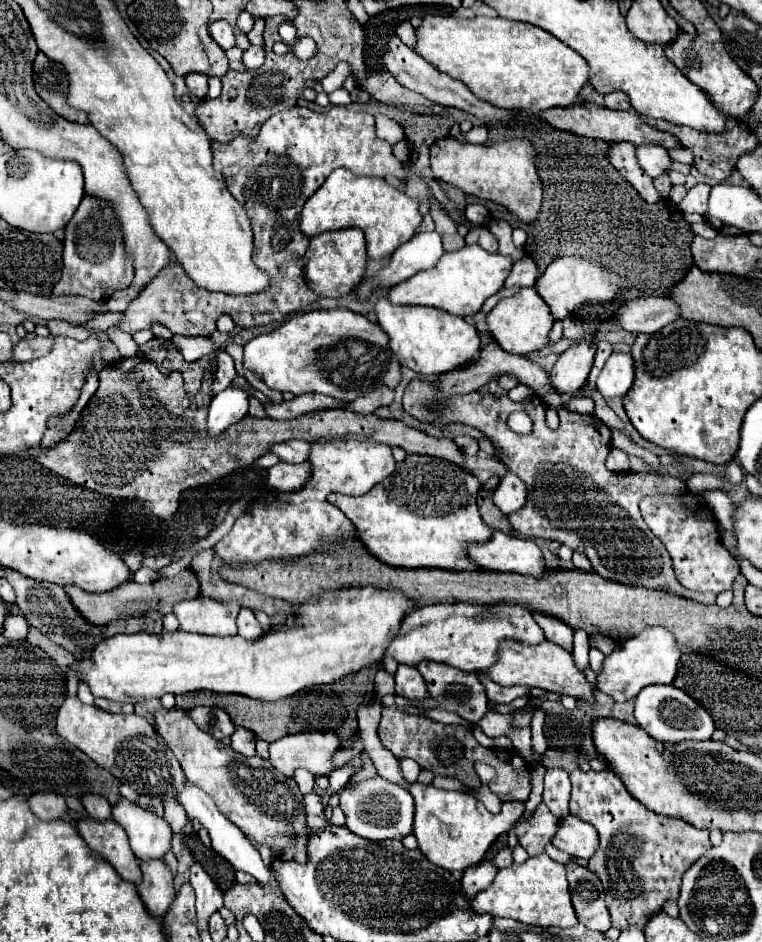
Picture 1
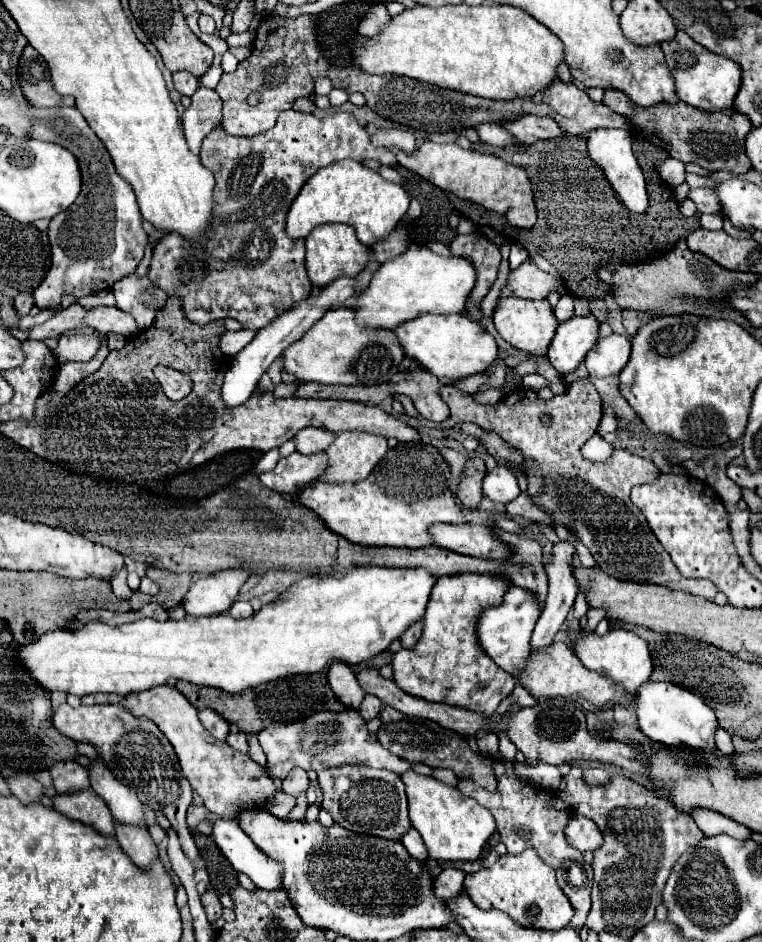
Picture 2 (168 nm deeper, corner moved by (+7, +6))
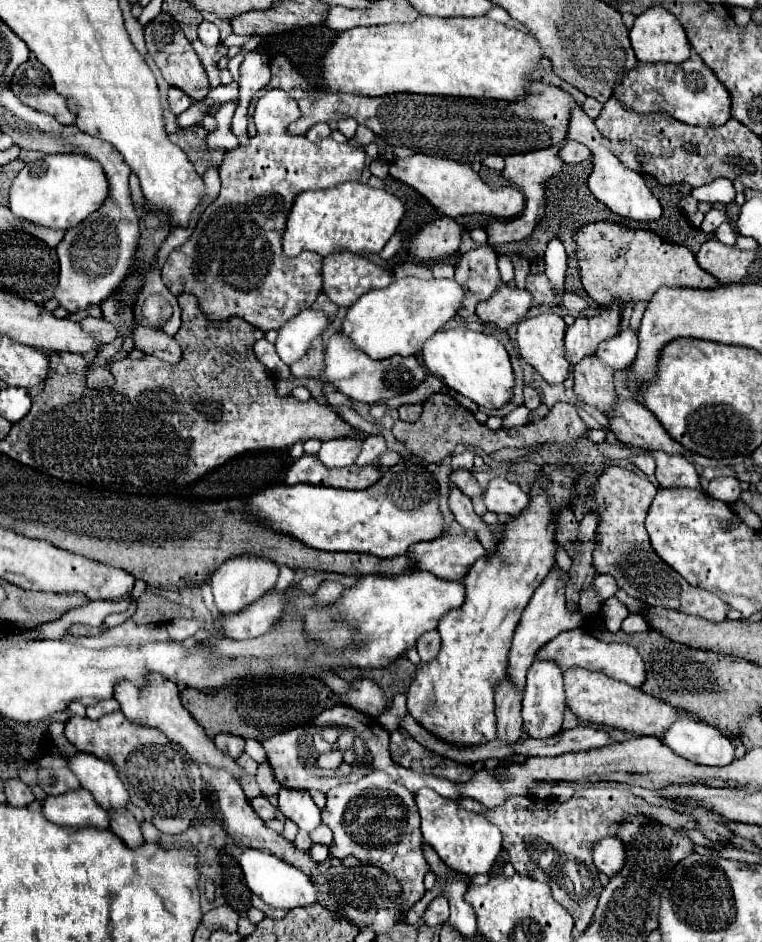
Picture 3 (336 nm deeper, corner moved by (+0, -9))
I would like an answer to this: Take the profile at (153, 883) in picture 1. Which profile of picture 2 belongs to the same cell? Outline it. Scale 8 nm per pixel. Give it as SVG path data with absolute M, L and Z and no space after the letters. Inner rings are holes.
M115 822L115 830L119 846L137 868L149 870L155 860L159 860L159 850L145 828L125 828L123 824Z

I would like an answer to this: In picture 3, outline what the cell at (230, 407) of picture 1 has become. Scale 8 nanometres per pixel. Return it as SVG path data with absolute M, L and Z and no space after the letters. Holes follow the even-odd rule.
M302 311L300 315L296 315L296 319L288 321L278 335L276 341L276 351L280 355L280 359L284 363L292 363L298 361L306 349L310 347L310 343L324 333L324 329L328 327L328 317L322 311Z

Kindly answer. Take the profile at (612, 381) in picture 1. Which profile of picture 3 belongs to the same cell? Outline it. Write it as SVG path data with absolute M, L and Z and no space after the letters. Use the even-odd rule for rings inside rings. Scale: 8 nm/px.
M626 327L624 331L618 331L612 339L602 341L596 353L614 371L624 371L636 359L636 351L638 351L638 335L632 327Z

